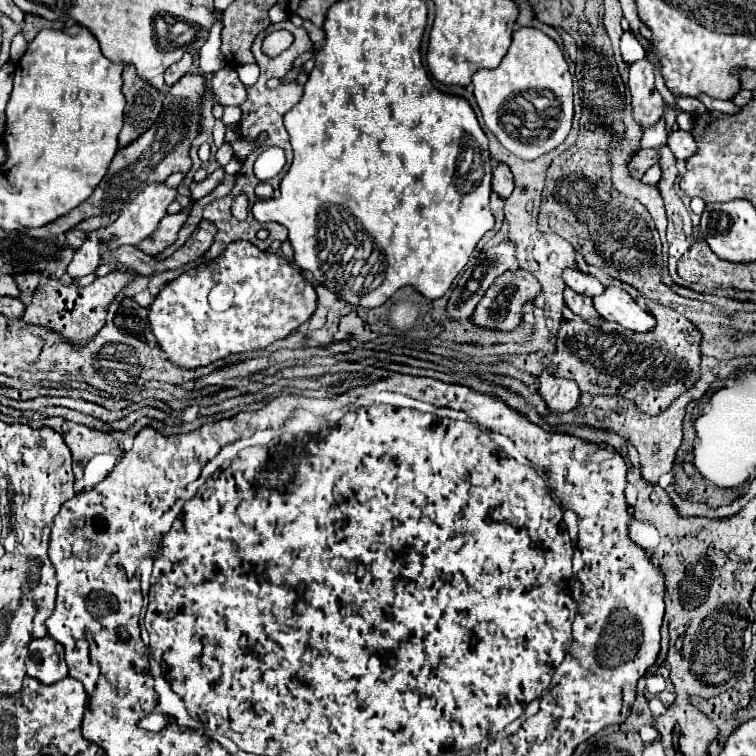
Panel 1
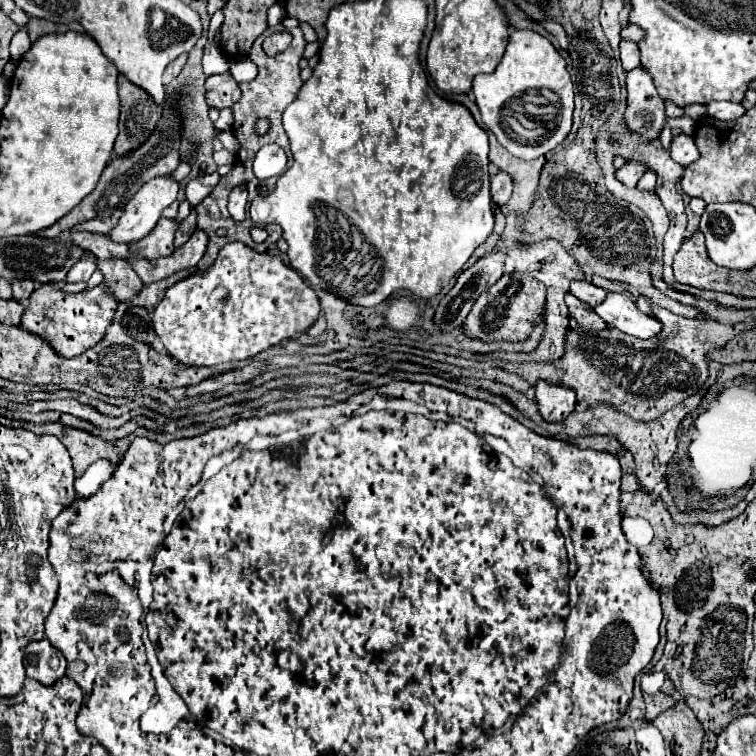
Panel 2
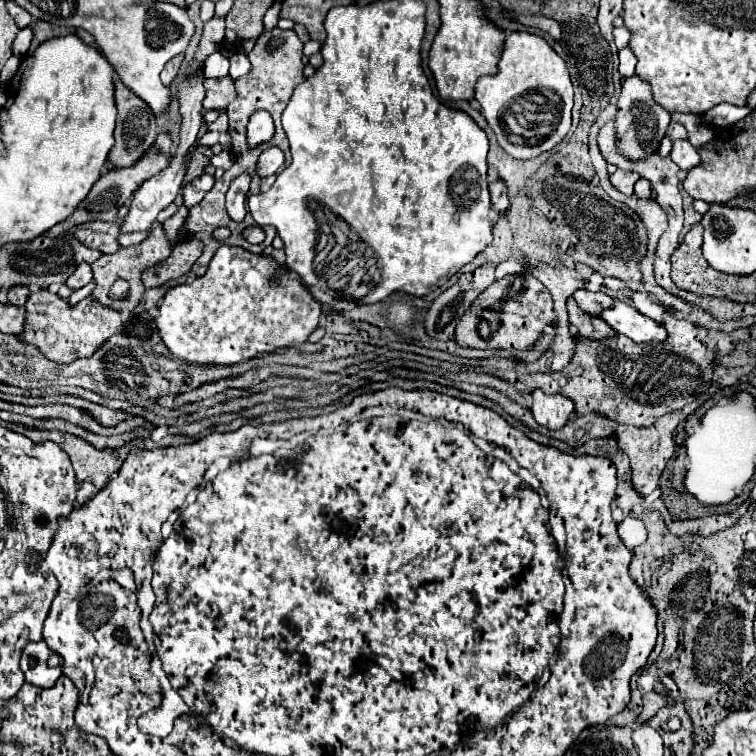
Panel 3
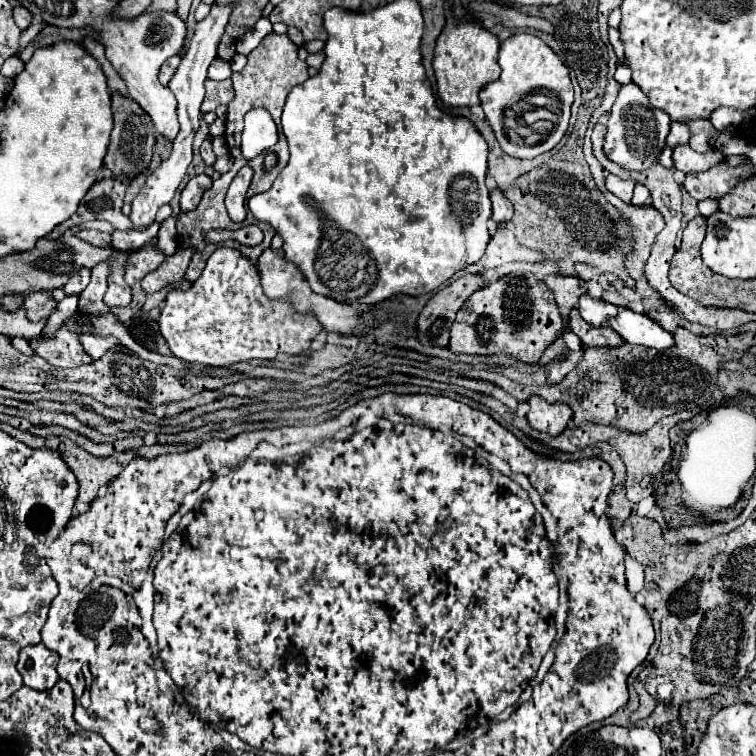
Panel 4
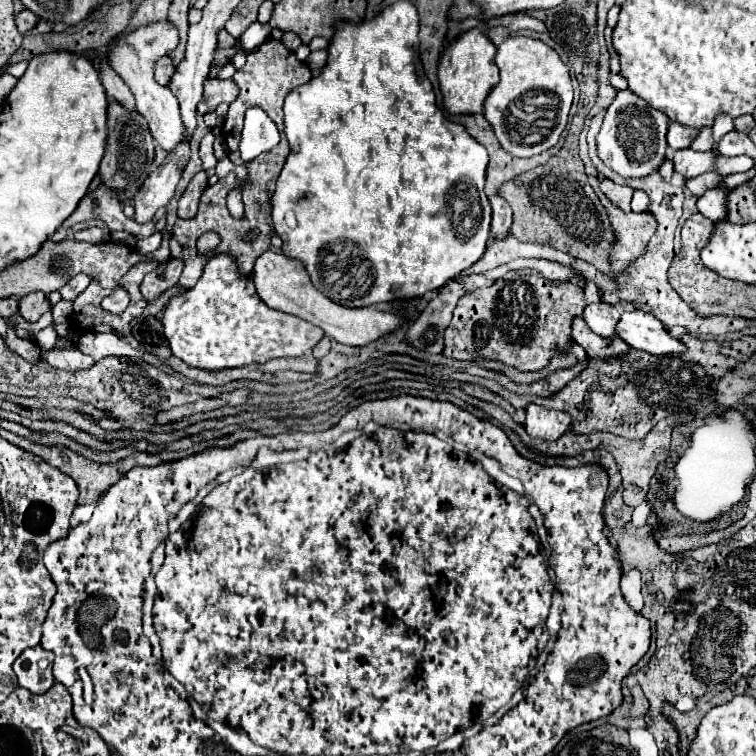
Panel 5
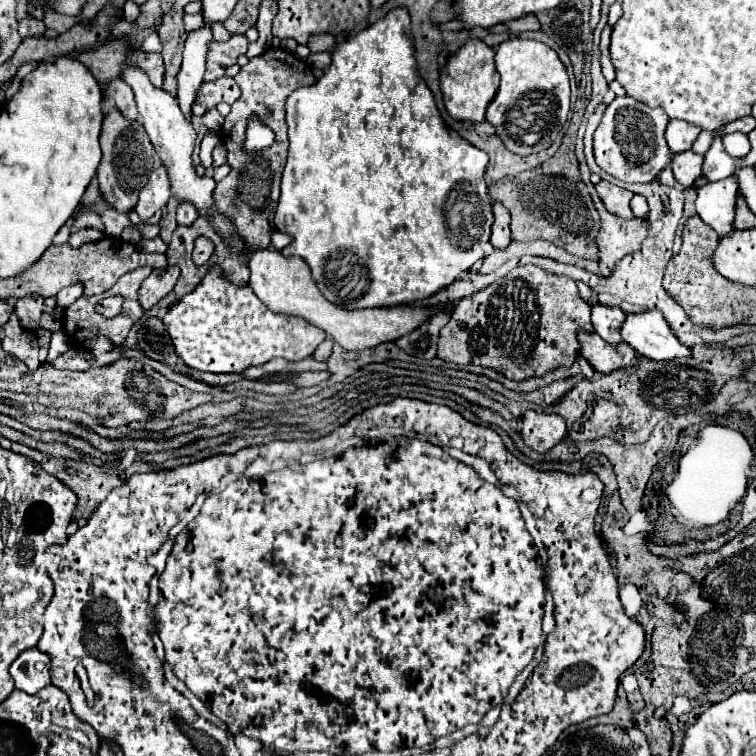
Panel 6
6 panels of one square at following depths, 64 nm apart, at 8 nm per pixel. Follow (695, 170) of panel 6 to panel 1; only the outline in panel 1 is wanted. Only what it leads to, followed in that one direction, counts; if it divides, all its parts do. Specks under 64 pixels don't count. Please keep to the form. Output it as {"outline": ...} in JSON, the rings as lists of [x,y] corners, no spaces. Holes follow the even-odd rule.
{"outline":[[[676,130],[668,136],[668,148],[672,150],[676,160],[684,160],[684,162],[696,154],[694,138],[690,132],[684,132],[684,130]]]}

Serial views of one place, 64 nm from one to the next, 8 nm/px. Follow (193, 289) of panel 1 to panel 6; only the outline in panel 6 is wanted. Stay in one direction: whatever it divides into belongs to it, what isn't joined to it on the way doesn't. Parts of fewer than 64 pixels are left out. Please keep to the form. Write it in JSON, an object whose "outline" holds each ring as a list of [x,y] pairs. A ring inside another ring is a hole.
{"outline":[[[212,268],[202,284],[194,292],[186,294],[178,304],[174,304],[162,320],[168,326],[168,334],[174,342],[176,354],[184,360],[184,364],[194,370],[214,374],[240,374],[250,366],[262,366],[278,356],[288,362],[298,362],[312,356],[316,346],[326,338],[324,330],[312,326],[300,316],[272,312],[270,308],[266,308],[266,304],[258,300],[250,286],[230,284],[226,278],[222,278],[218,268]]]}

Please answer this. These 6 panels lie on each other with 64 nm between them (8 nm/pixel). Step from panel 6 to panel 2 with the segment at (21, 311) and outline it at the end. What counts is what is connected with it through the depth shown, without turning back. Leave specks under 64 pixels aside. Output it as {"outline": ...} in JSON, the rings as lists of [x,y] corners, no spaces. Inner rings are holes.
{"outline":[[[40,284],[28,298],[30,304],[22,316],[22,328],[46,340],[58,356],[64,356],[64,358],[80,356],[88,348],[92,348],[92,344],[98,344],[100,338],[104,338],[106,328],[114,320],[114,312],[118,304],[104,290],[106,290],[104,284],[98,284],[92,290],[66,294],[62,290],[56,290],[52,284]]]}

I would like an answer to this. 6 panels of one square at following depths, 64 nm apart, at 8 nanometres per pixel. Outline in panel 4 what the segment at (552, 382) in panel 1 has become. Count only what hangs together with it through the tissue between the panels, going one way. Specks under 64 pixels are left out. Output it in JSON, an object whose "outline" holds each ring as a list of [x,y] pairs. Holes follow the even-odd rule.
{"outline":[[[532,396],[528,404],[530,404],[530,412],[526,414],[528,424],[534,430],[546,432],[550,436],[558,436],[558,432],[564,432],[564,428],[572,420],[572,410],[566,404],[548,404],[538,396]]]}

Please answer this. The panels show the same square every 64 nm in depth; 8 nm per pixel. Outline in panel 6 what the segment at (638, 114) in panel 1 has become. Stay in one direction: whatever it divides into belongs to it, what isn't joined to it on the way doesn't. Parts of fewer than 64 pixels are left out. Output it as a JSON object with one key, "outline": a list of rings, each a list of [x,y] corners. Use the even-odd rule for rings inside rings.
{"outline":[[[630,96],[614,98],[606,106],[600,126],[594,132],[594,160],[596,164],[608,172],[610,176],[624,182],[652,182],[658,174],[670,164],[672,152],[668,152],[668,144],[664,140],[664,130],[668,124],[668,116],[664,112],[656,112],[642,102],[638,104]]]}

